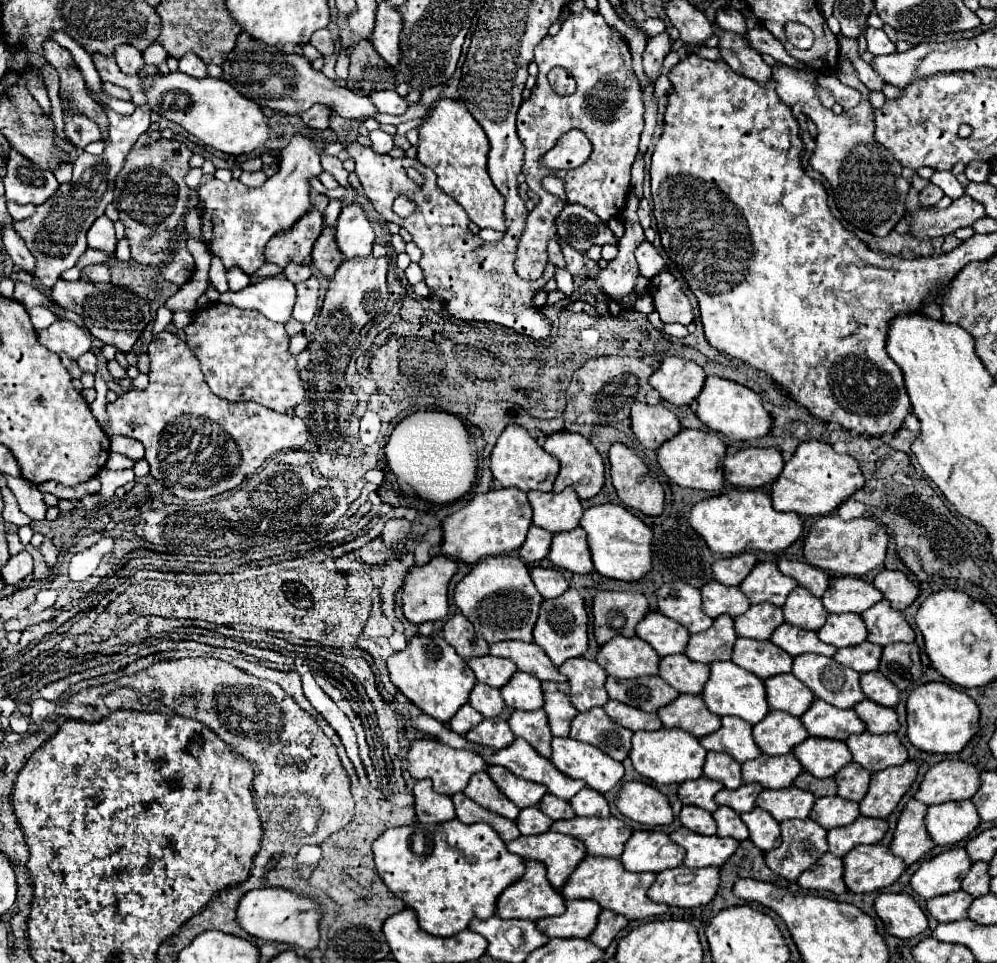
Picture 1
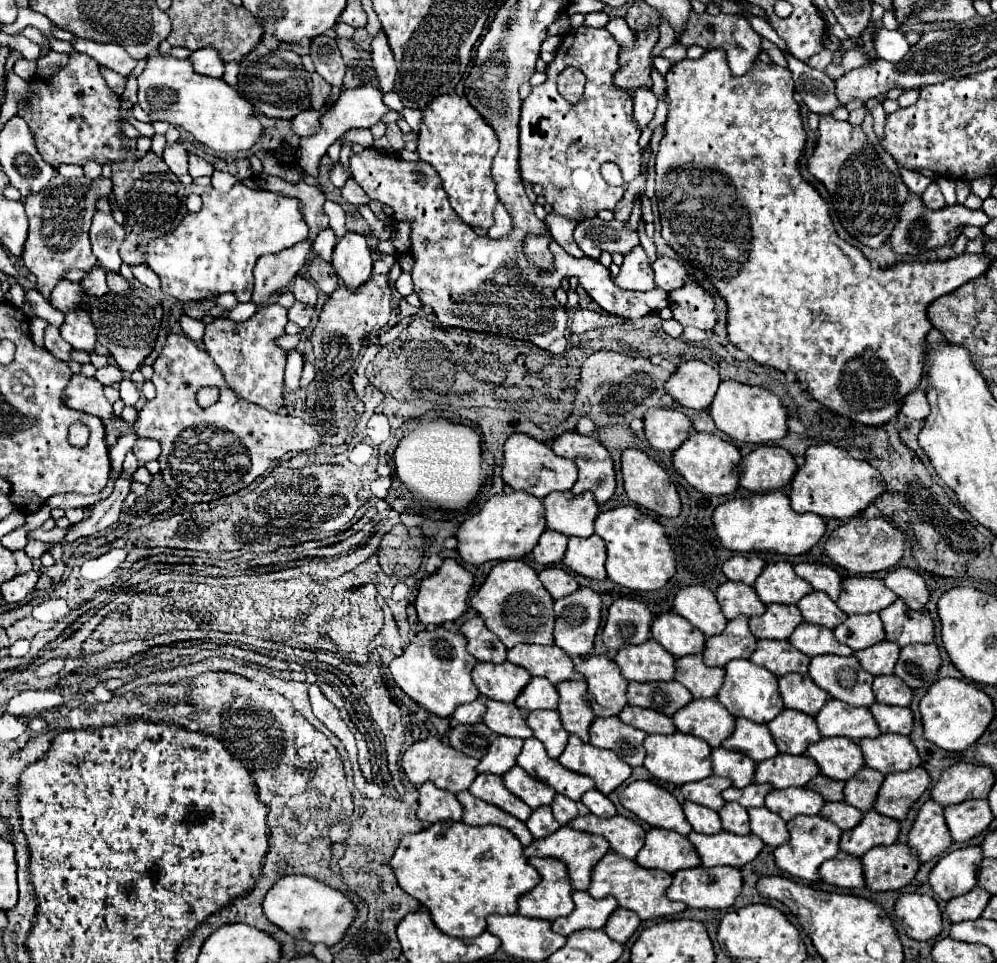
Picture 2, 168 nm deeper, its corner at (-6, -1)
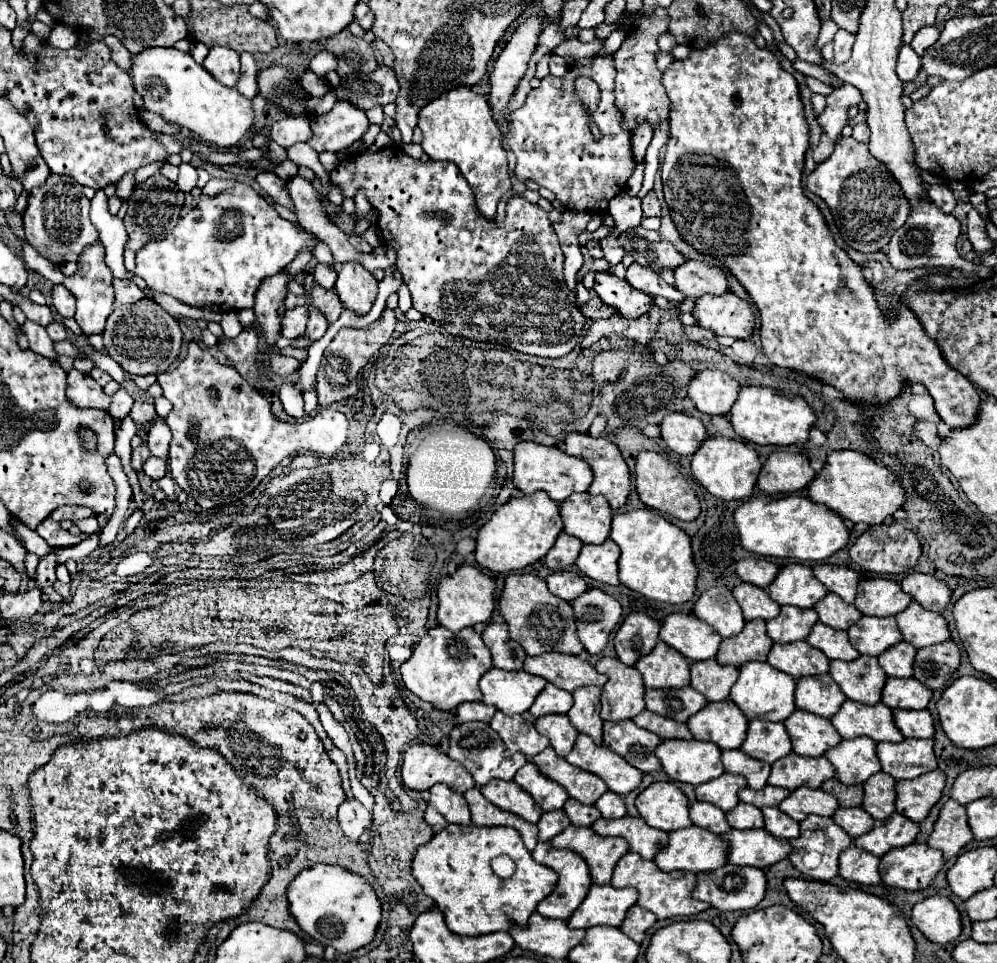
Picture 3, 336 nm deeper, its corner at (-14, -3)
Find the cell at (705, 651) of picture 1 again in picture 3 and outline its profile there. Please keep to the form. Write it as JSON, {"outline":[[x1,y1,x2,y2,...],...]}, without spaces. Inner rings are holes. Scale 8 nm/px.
{"outline":[[751,620,745,624,745,628,733,636,725,638,719,646,717,652,717,662,719,664,731,664,731,666,741,666,751,660,765,662,773,642,765,634,765,622,763,620]]}

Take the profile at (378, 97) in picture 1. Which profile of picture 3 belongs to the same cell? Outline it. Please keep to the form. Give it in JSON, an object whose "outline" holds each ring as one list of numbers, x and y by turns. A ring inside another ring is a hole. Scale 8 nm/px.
{"outline":[[337,102,331,112,313,118,313,138,309,146,321,152,339,152,357,142,369,128,365,110,351,102]]}

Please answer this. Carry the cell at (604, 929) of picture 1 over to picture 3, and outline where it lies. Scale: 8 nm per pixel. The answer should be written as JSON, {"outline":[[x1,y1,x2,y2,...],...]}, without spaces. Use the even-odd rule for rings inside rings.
{"outline":[[631,906,625,920,623,920,623,924,621,924,621,932,627,934,631,940,641,944,643,938,645,938,645,932,655,924,655,920,657,920,655,914,647,912,639,906]]}

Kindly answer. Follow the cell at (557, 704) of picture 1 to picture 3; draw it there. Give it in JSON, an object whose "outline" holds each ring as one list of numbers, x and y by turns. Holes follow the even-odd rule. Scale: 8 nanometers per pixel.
{"outline":[[581,686,581,688,577,688,573,692,575,704,567,712,571,724,579,732,591,736,595,744,603,742,603,738,601,738,601,734,603,734,603,730,601,730,603,720,599,716,599,712,601,712,599,694,601,694,601,688,597,688,597,686]]}

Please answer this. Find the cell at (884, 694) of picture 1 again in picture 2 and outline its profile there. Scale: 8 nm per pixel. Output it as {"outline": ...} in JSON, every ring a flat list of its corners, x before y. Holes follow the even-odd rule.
{"outline":[[875,676,873,682,875,700,891,706,909,706,913,700,913,690,897,676]]}

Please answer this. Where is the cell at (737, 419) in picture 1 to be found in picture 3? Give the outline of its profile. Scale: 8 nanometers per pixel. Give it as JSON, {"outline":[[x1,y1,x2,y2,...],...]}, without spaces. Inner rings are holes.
{"outline":[[747,386,739,390,739,396,733,408,727,414,733,430,743,440,753,444,773,444,773,446,791,446,803,444,809,438,809,430,815,422,813,410,801,396,789,396,775,388]]}

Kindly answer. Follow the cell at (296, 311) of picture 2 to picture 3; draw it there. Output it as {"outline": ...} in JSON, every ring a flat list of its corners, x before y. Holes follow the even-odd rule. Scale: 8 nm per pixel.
{"outline":[[297,306,293,310,285,310,283,320,283,336,285,338,297,338,307,328,307,306]]}

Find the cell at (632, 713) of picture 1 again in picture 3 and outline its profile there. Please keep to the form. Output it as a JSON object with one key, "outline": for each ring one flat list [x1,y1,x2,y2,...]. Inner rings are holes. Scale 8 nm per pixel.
{"outline":[[643,710,639,716,633,718,633,722,635,722,639,728,651,730,651,732,657,734,659,738,687,738,687,740,693,738,685,724,675,722,675,720,669,720,669,718,663,718,663,716,659,716,659,714,649,712,649,710]]}

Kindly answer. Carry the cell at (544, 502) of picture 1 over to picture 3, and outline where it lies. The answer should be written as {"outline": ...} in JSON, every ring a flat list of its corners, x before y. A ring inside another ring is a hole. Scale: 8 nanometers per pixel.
{"outline":[[583,492,561,502,563,530,587,544,603,544,607,540,611,518,613,510,605,496,591,496]]}

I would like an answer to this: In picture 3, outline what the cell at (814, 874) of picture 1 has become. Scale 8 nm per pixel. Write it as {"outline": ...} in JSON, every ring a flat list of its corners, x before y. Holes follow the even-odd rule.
{"outline":[[849,846,841,856,839,856,839,876,851,882,859,882,859,884,879,884,881,876,879,876,879,858]]}

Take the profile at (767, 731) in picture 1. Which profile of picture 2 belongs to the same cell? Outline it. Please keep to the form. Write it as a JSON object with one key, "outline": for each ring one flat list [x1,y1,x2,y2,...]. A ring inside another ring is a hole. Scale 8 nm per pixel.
{"outline":[[785,708,767,726,779,752,785,754,805,754,809,744,821,740,815,718,797,710]]}

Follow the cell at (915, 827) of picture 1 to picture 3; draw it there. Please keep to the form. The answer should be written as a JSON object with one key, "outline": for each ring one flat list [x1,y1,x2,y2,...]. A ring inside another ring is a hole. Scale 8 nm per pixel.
{"outline":[[947,800,939,812,939,818,935,820,933,832,927,840,931,848,937,848,943,852,943,860,953,858,969,840,971,830,967,828,967,816,965,806,957,804,955,800]]}

